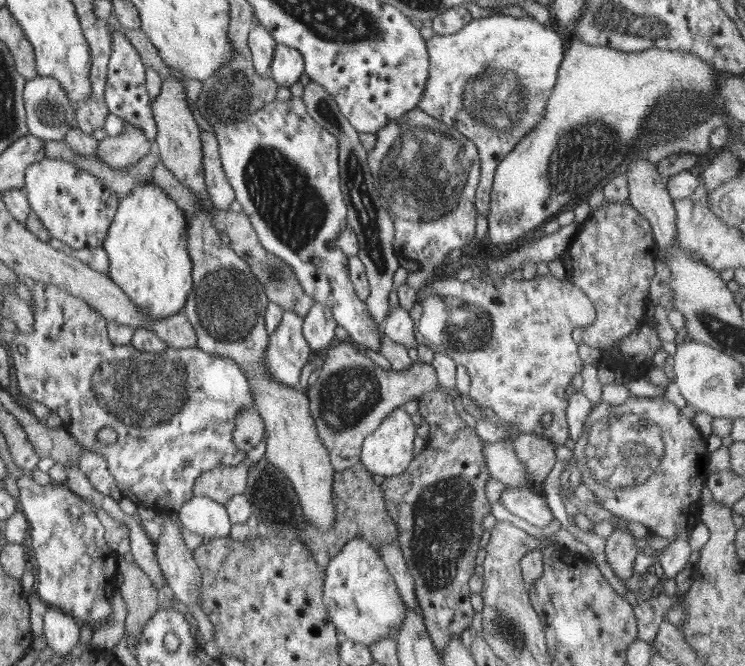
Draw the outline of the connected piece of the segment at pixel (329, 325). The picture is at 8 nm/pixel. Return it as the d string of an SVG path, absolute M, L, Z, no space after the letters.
M314 302L304 317L304 339L312 350L325 351L335 342L334 328L337 326L333 312L319 302Z

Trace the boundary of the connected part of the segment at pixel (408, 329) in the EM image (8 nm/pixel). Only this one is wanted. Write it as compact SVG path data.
M402 306L390 308L389 314L382 325L382 332L394 342L405 346L407 349L418 346L419 342L415 335L416 324Z

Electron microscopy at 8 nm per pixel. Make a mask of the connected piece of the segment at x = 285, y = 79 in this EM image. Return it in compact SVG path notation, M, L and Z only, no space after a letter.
M277 43L271 70L278 86L291 88L306 72L306 60L299 50Z

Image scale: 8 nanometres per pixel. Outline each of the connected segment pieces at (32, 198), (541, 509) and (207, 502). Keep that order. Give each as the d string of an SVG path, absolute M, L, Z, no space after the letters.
M48 157L42 162L28 166L24 187L32 212L51 236L61 240L68 249L103 246L116 216L120 194L114 193L94 175L79 169L75 164Z
M528 486L509 488L501 494L500 502L512 514L527 520L535 526L544 528L555 519L546 498L533 492Z
M193 496L175 512L182 524L203 538L228 537L231 522L223 504L206 496Z

